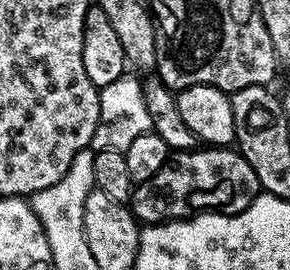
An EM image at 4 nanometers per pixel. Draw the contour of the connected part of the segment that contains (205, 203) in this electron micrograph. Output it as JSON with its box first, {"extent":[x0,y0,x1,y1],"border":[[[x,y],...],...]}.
{"extent":[130,146,261,225],"border":[[[200,146],[191,151],[173,151],[162,170],[158,170],[152,180],[133,187],[130,207],[132,215],[145,225],[163,224],[166,220],[183,220],[202,212],[223,212],[226,216],[233,216],[249,208],[261,192],[254,166],[250,166],[250,162],[246,162],[239,151],[228,146]]]}

